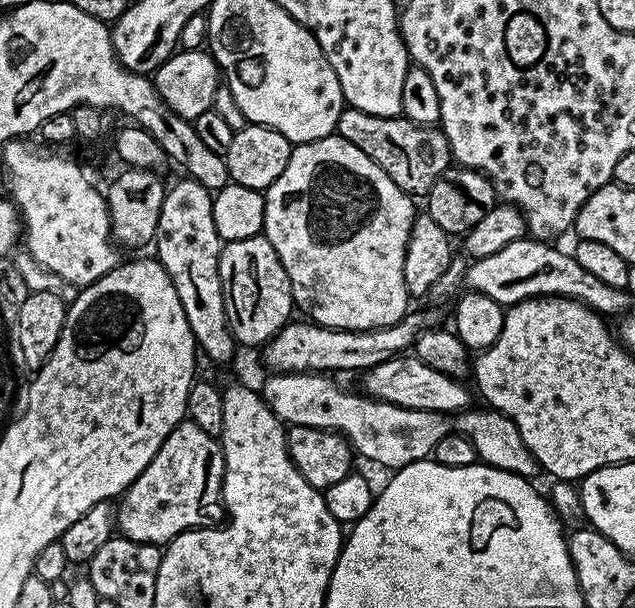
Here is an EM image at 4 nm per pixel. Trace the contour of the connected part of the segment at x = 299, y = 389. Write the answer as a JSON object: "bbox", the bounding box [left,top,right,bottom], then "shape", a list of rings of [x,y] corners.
{"bbox":[263,372,539,478],"shape":[[[283,372],[273,374],[268,377],[270,380],[263,387],[263,398],[269,403],[275,415],[286,425],[311,426],[312,428],[322,428],[328,432],[340,432],[353,447],[354,453],[365,460],[374,460],[377,464],[382,464],[388,470],[396,470],[407,466],[411,462],[419,462],[432,457],[435,446],[439,446],[439,438],[449,435],[450,432],[458,432],[461,436],[466,436],[475,446],[477,458],[480,463],[489,464],[492,468],[498,468],[504,472],[514,472],[516,476],[533,478],[539,472],[537,459],[529,453],[529,448],[523,442],[515,422],[510,416],[504,416],[502,412],[494,412],[488,407],[476,406],[468,410],[458,412],[450,419],[448,415],[439,412],[428,412],[427,410],[411,410],[403,406],[388,404],[382,400],[374,400],[371,396],[366,396],[360,391],[348,392],[345,388],[340,388],[336,384],[334,377],[329,374],[310,374],[308,372]]]}

